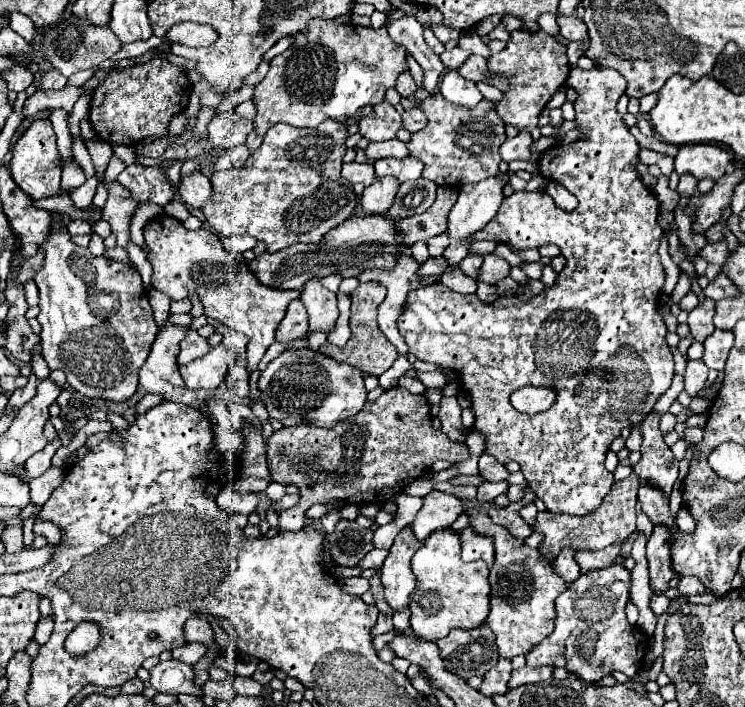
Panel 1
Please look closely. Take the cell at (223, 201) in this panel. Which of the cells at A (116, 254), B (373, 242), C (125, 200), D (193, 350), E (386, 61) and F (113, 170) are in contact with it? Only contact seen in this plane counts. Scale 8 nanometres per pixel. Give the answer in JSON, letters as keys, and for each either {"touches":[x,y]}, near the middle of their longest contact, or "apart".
{"A":"apart","B":{"touches":[310,242]},"C":"apart","D":"apart","E":{"touches":[303,127]},"F":"apart"}

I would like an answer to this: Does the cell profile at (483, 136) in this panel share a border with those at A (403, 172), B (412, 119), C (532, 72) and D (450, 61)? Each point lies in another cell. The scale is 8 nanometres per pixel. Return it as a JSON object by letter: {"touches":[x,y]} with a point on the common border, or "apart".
{"A":{"touches":[421,161]},"B":{"touches":[426,120]},"C":{"touches":[500,117]},"D":"apart"}

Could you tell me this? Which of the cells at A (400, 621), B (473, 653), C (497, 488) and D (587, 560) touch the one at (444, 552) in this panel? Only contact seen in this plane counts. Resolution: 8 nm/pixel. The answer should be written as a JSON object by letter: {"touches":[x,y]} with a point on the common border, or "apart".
{"A":{"touches":[408,621]},"B":{"touches":[459,629]},"C":"apart","D":"apart"}

